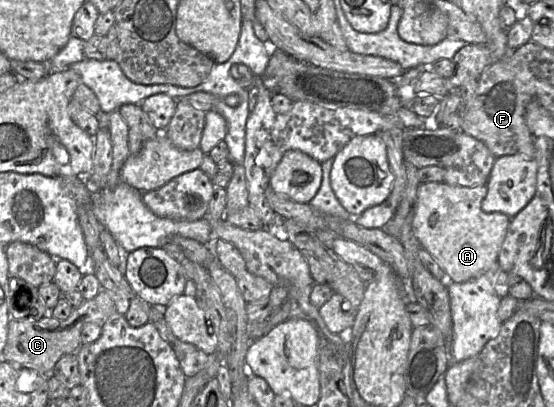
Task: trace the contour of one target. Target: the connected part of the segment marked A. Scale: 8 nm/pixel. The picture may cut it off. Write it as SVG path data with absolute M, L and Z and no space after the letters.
M442 182L423 183L418 186L416 211L412 229L422 248L426 249L445 272L448 281L463 283L480 277L498 263L511 218L504 213L485 213L481 209L487 195L485 185L478 187L452 186Z

